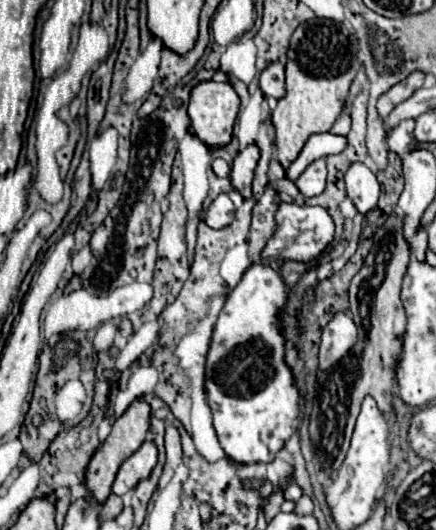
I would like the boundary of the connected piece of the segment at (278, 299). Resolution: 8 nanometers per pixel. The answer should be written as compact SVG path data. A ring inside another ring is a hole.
M252 264L238 286L228 294L224 310L218 316L210 352L206 356L206 390L212 408L214 430L226 456L240 464L272 462L282 450L284 442L298 428L298 390L294 388L292 374L284 364L284 338L278 330L276 314L286 304L286 288L278 268Z

